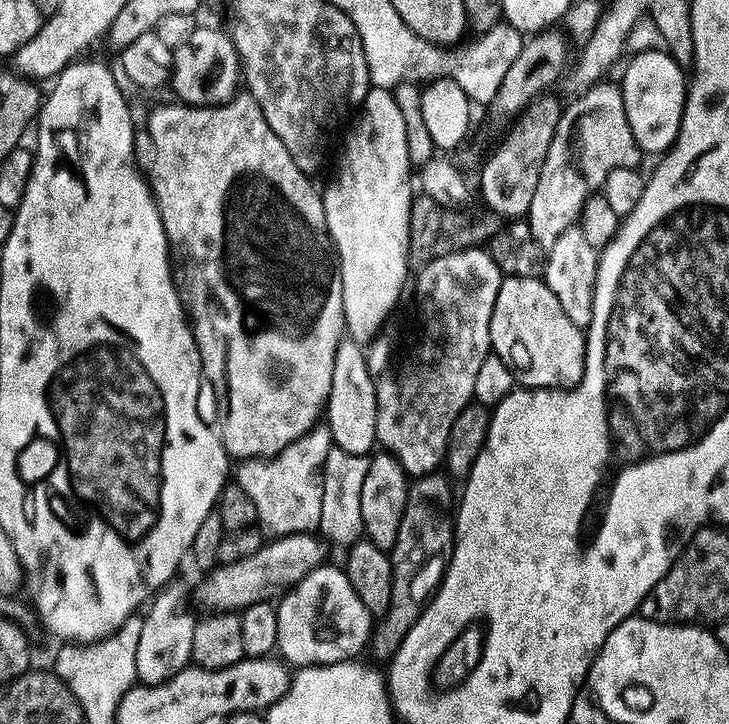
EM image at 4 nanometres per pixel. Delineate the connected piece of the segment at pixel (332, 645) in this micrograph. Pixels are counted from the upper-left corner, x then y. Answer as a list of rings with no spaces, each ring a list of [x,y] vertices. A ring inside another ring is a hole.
[[[343,567],[315,568],[279,597],[275,609],[276,648],[289,665],[309,668],[312,664],[337,664],[359,657],[359,652],[369,647],[374,618],[362,606],[362,598],[350,586]]]

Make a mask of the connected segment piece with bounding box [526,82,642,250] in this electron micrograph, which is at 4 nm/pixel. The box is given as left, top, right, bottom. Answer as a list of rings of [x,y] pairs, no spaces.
[[[608,83],[583,89],[577,95],[580,97],[561,111],[554,142],[550,142],[550,150],[546,150],[546,162],[542,162],[542,174],[526,217],[530,234],[534,234],[534,242],[538,242],[542,250],[551,248],[567,228],[579,221],[582,206],[603,189],[610,170],[636,168],[642,159],[634,134],[630,134],[630,122],[626,122],[620,85]]]

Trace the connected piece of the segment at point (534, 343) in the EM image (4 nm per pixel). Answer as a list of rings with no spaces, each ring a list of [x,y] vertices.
[[[504,276],[498,286],[498,298],[494,298],[494,314],[490,314],[490,342],[492,352],[506,366],[510,366],[512,377],[521,388],[574,388],[584,373],[586,358],[585,329],[572,322],[556,294],[540,276]]]

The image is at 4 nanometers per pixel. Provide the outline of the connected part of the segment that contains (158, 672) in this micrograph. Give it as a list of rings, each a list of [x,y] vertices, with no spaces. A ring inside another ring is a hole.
[[[169,583],[159,589],[143,613],[142,634],[138,634],[138,654],[136,655],[136,678],[139,683],[149,686],[161,684],[174,678],[174,674],[178,674],[183,668],[189,667],[197,617],[192,616],[190,588],[176,583]]]

